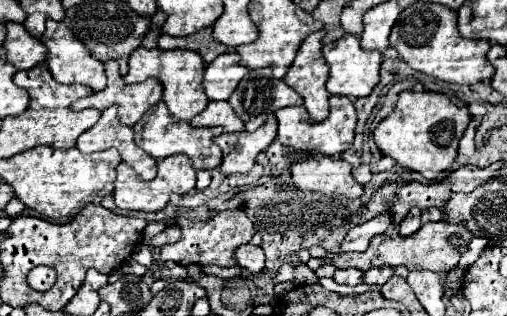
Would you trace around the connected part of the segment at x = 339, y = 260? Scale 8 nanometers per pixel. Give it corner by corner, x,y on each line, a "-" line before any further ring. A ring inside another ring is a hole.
442,220
442,222
428,222
428,224
424,224
418,232
414,232
408,238
402,238
402,236
392,238
388,234
380,234
380,236
374,236
370,240
370,246
368,246
366,252
326,254
324,258
312,258
308,262
308,266
312,270
316,270
322,264
334,264
336,268
350,268
350,266
354,266
354,268
366,272
372,266
400,266
402,264
408,270
414,270
414,268
424,268
424,270
434,270
434,272
452,270
452,268
456,268
460,256
468,250
468,244
470,244
472,238
474,238
474,234
464,224
450,224
446,220

